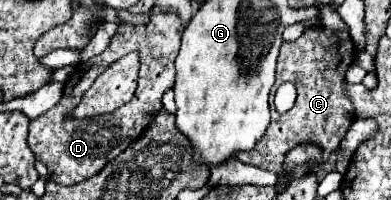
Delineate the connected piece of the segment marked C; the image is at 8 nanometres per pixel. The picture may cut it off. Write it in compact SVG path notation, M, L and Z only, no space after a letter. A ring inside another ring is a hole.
M318 27L318 29L306 31L296 41L284 43L280 47L280 55L278 55L276 83L269 96L270 129L266 129L266 137L262 137L262 141L258 141L258 145L254 149L236 153L236 159L240 159L246 165L256 165L260 169L290 173L293 178L302 177L308 172L313 172L314 167L326 163L328 157L338 149L338 145L344 139L352 121L356 119L354 105L346 95L346 81L344 81L344 75L346 75L348 67L352 65L352 61L354 61L354 43L346 31ZM284 81L296 83L298 99L296 99L296 105L288 113L280 115L274 107L273 98L278 85ZM302 143L318 145L322 149L322 159L308 161L306 165L300 165L298 169L284 169L282 161L284 161L286 153Z

